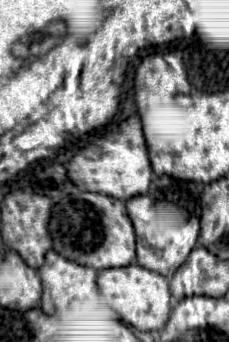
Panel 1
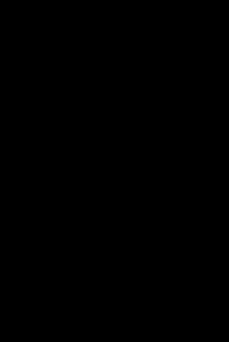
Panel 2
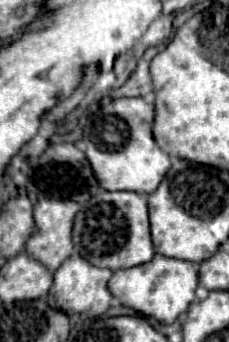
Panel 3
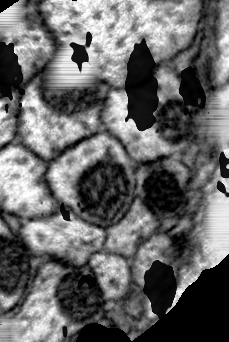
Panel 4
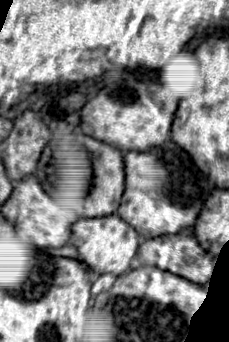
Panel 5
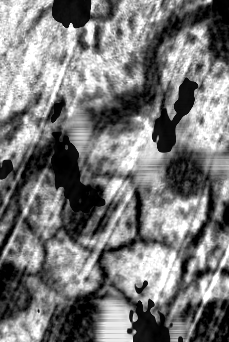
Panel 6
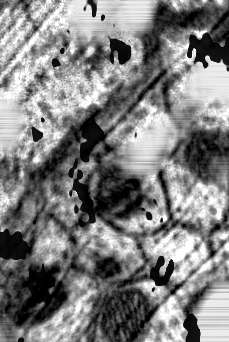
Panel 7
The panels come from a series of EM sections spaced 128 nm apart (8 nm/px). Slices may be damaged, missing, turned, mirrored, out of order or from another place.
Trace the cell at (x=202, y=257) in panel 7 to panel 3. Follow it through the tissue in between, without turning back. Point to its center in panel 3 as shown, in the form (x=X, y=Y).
(x=163, y=288)

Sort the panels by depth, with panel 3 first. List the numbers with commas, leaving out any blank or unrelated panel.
3, 4, 5, 1, 6, 7

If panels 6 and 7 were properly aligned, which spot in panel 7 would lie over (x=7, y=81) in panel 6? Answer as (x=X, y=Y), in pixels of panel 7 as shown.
(x=20, y=82)

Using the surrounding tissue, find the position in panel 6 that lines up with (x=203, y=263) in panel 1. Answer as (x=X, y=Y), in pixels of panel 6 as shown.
(x=218, y=237)

